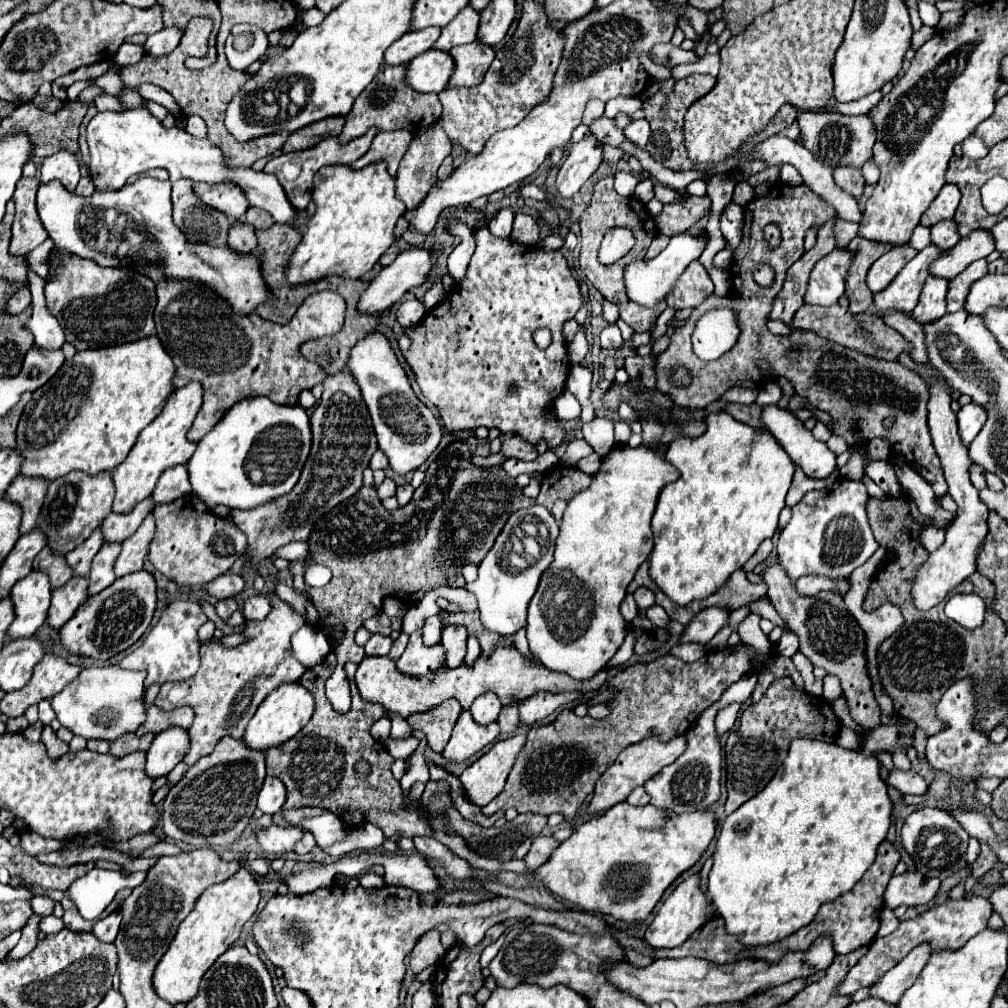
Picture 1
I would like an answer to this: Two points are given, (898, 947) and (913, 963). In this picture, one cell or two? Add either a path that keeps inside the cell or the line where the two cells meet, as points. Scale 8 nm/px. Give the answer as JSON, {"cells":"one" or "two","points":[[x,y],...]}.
{"cells":"two","points":[[871,986],[887,971],[898,965],[899,961],[904,959],[917,945],[929,942],[932,947],[932,954]]}

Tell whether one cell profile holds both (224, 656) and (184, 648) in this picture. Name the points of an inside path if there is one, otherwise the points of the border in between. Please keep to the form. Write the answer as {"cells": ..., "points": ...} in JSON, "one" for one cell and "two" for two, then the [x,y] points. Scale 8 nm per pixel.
{"cells":"two","points":[[161,685],[170,682],[188,681],[189,679],[191,679],[191,677],[195,676],[195,673],[197,673],[200,667],[201,642]]}

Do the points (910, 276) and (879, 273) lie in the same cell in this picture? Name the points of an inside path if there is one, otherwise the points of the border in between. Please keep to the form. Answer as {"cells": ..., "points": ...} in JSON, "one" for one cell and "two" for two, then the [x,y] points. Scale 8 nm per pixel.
{"cells":"two","points":[[874,294],[886,289],[891,284],[891,281],[897,278],[903,267],[917,256],[918,252]]}

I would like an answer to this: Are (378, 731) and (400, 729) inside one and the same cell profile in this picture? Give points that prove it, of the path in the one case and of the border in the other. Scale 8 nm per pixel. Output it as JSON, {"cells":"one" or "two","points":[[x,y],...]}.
{"cells":"two","points":[[386,714],[389,715],[389,717],[391,717],[392,719],[389,738]]}

